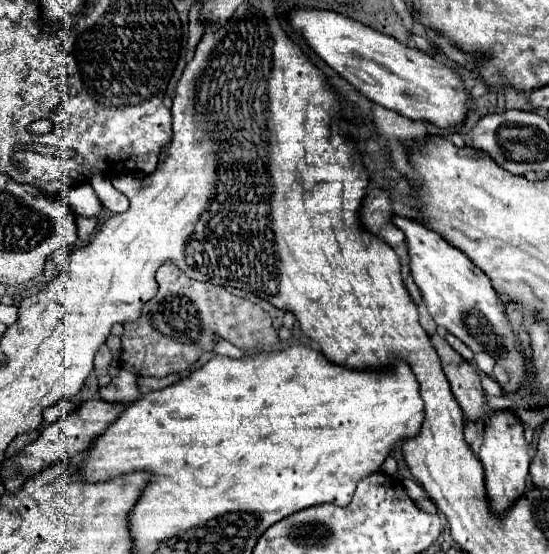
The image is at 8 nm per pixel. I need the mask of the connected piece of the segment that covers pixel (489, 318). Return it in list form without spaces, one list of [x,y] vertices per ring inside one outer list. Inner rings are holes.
[[[392,216],[392,224],[406,236],[410,274],[434,322],[460,338],[474,352],[476,364],[482,372],[494,374],[494,368],[498,366],[498,372],[492,378],[500,382],[506,392],[514,392],[522,382],[522,374],[526,372],[524,356],[520,352],[520,344],[512,336],[506,312],[498,304],[500,298],[488,276],[464,252],[450,246],[440,234],[426,228],[422,222]]]

